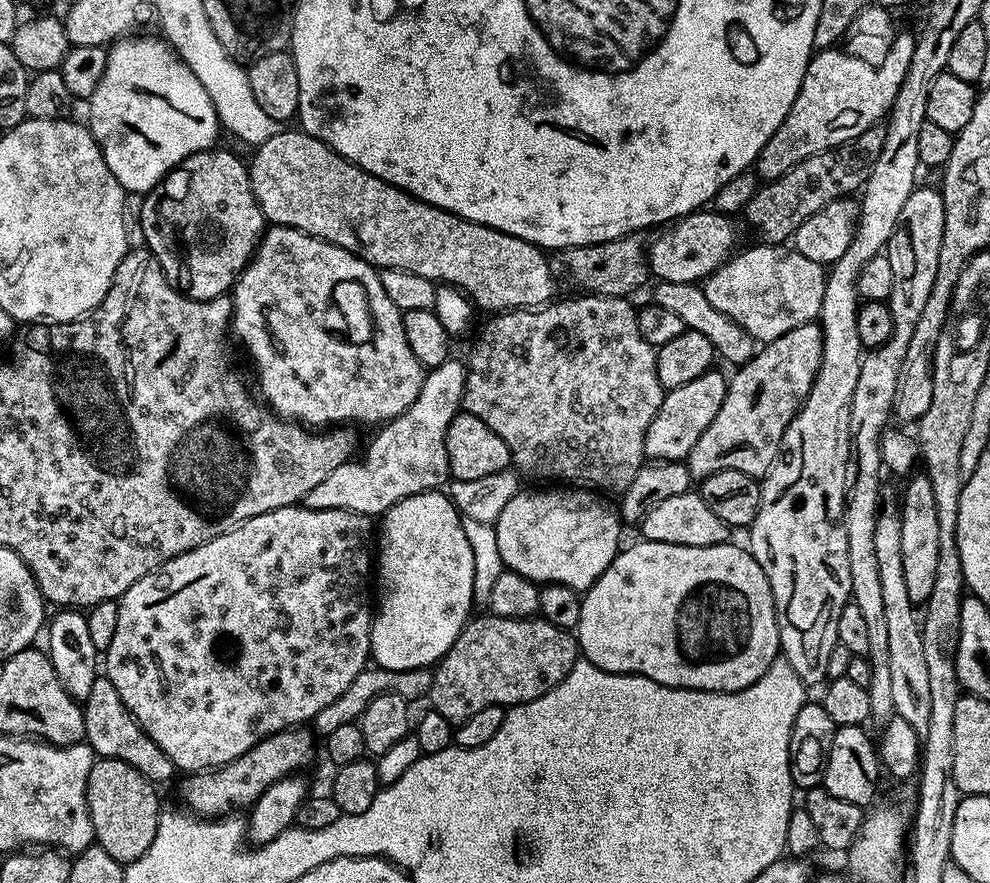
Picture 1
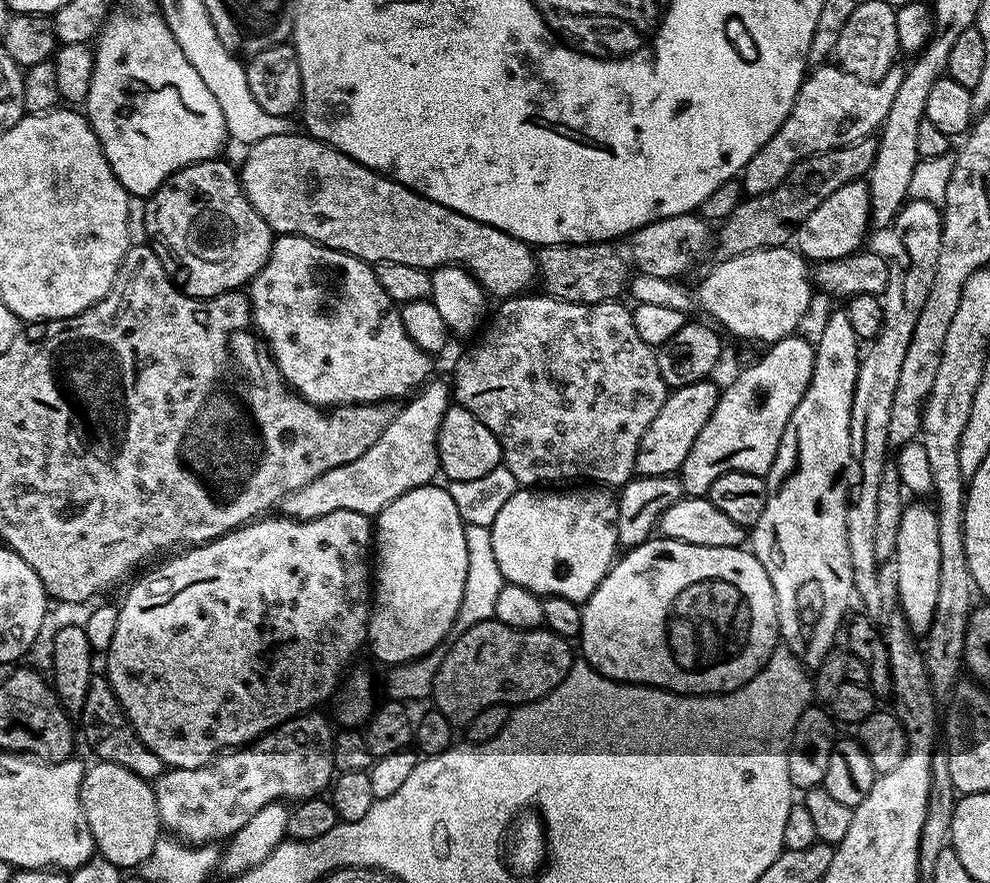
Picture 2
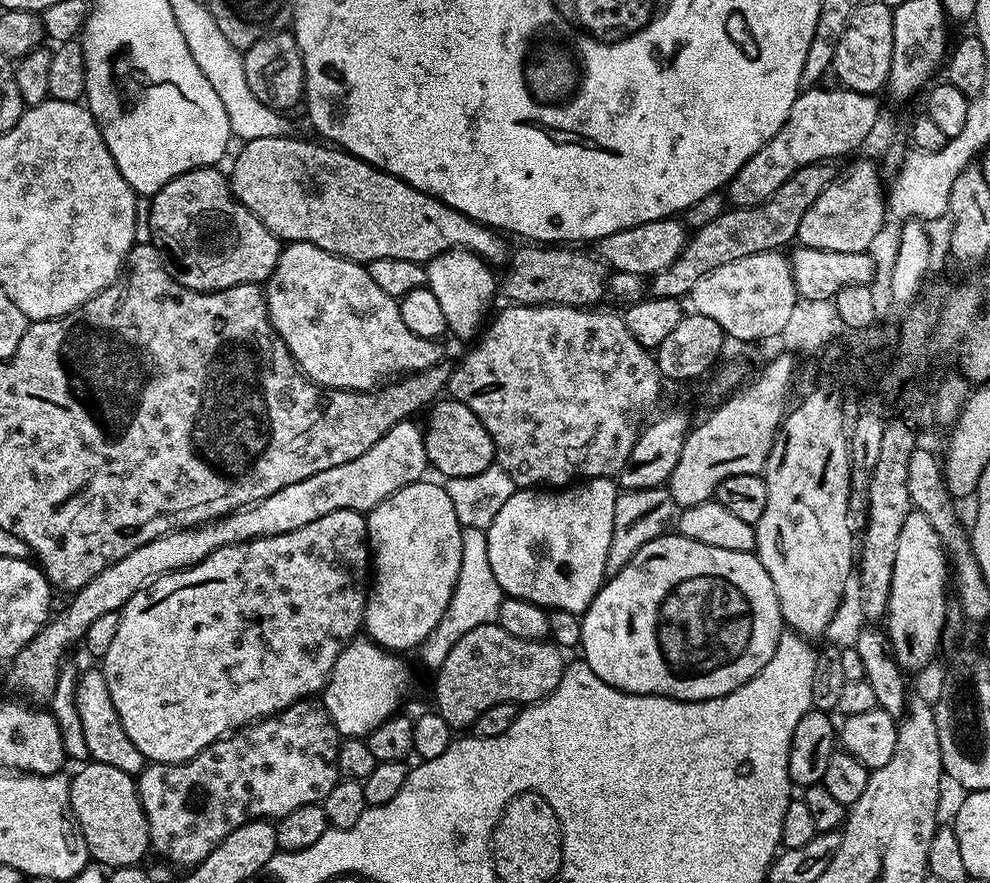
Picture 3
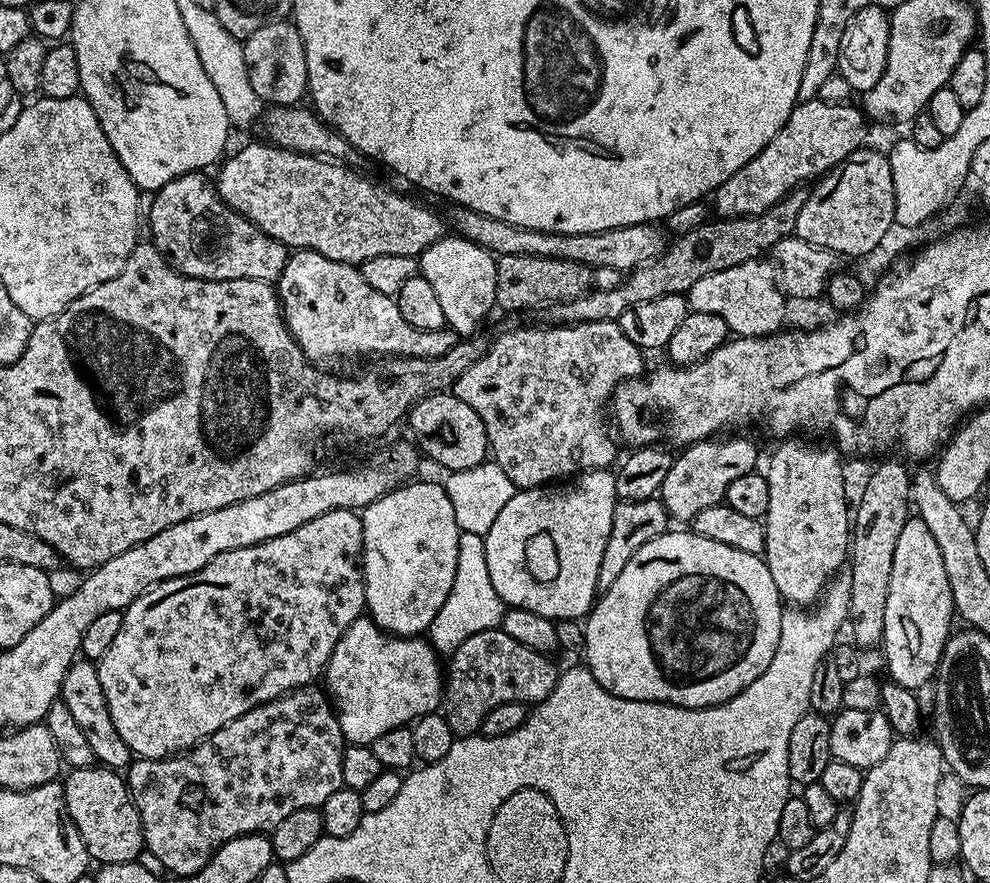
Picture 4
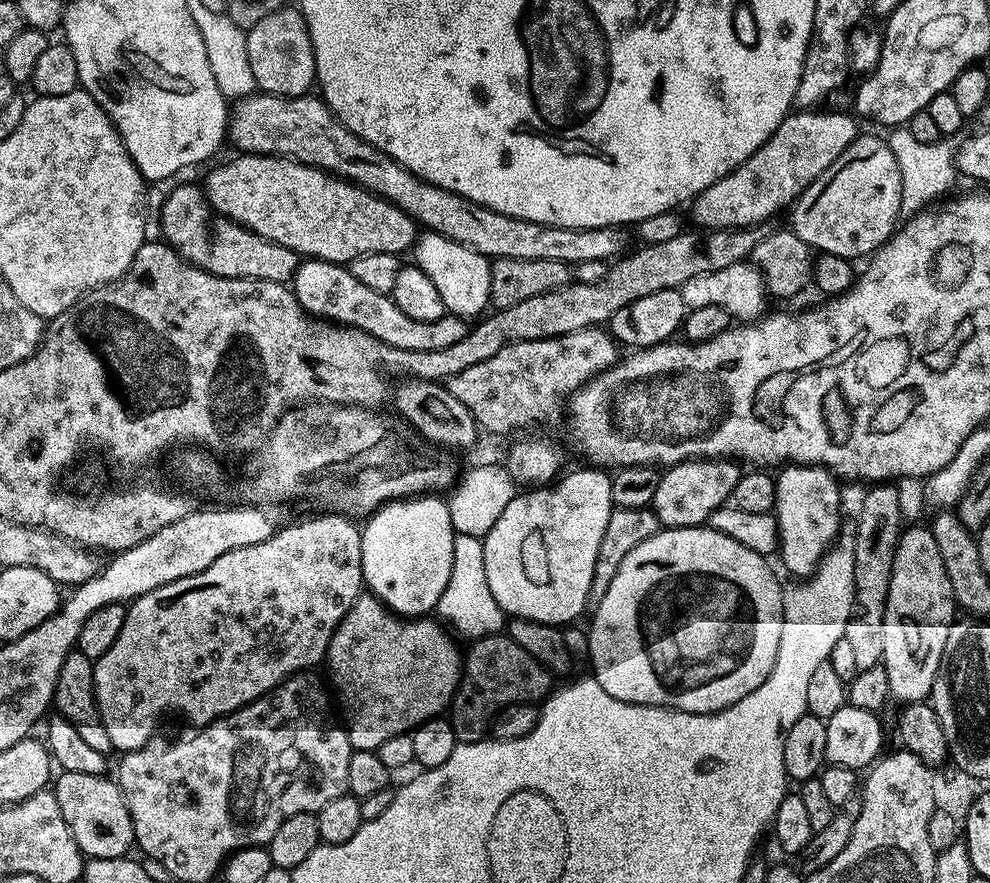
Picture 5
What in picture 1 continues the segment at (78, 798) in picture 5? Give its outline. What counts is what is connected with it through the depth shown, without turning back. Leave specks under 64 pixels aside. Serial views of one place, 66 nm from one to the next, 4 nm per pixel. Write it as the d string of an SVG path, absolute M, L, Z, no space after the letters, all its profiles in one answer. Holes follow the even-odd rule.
M100 758L90 770L86 798L90 818L94 822L95 843L100 844L102 850L106 850L106 854L110 854L110 858L119 864L134 862L142 858L146 850L150 850L150 842L154 842L162 811L156 792L157 785L134 770L134 766L121 760Z

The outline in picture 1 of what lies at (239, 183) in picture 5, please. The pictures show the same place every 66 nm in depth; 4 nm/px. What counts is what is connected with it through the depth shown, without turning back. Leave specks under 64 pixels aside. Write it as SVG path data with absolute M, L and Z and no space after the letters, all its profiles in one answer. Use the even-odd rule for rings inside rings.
M282 130L274 134L266 142L262 142L253 152L256 152L250 159L248 177L252 180L252 193L256 195L258 206L264 212L265 221L271 222L276 226L285 228L297 228L300 232L306 232L309 236L316 236L319 240L329 240L330 243L336 244L339 248L345 248L347 252L352 252L359 256L361 260L381 268L401 268L414 274L422 274L422 278L430 278L444 286L451 286L460 289L477 309L480 308L487 314L499 314L502 312L513 312L515 308L538 308L553 299L557 295L556 280L552 277L552 268L548 265L545 249L537 248L536 245L526 242L517 236L506 234L497 228L491 228L485 224L475 224L473 220L461 220L459 216L454 216L450 212L445 212L442 208L434 208L430 204L425 204L423 200L416 199L415 196L398 188L394 184L388 183L387 180L379 180L376 176L371 176L358 165L353 164L351 160L344 159L337 152L332 151L327 144L324 144L318 138L308 135L303 130L288 132Z

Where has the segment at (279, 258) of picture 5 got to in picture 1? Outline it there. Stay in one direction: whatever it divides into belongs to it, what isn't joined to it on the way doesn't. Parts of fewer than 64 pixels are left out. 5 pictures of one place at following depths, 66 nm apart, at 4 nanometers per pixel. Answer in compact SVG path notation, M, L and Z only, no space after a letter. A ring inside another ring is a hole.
M213 146L206 152L186 158L147 193L140 204L143 243L158 258L164 276L172 287L192 300L213 300L231 293L266 231L264 212L258 206L256 195L252 193L249 165L245 161L243 164L234 153L220 147Z

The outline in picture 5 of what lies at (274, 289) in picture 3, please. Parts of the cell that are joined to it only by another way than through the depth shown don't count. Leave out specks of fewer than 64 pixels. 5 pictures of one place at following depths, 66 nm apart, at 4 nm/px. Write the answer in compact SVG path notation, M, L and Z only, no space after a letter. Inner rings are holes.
M305 259L296 267L290 287L309 316L337 326L357 328L367 336L402 350L442 350L445 346L459 342L470 327L465 317L451 314L445 314L434 322L414 322L414 318L406 318L406 314L398 310L391 295L383 296L378 294L378 290L370 290L370 286L363 285L350 274L347 266L332 264L328 260Z

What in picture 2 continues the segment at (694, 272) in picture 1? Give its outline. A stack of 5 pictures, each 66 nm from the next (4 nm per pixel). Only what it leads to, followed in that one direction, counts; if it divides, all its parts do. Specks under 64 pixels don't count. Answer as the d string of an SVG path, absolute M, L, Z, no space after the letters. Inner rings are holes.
M687 212L686 214L678 214L670 218L662 218L650 222L646 226L637 228L635 232L627 237L626 256L630 261L631 267L636 272L642 274L651 274L654 278L666 278L667 280L675 280L681 276L683 272L688 272L700 259L704 256L704 251L710 248L710 224L709 221L703 220L696 212Z

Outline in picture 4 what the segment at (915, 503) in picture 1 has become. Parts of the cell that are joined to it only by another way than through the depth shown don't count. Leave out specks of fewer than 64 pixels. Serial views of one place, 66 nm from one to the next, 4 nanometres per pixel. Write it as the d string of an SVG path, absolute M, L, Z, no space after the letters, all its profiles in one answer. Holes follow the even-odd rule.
M909 518L906 526L902 526L898 543L894 549L894 566L890 573L890 594L886 594L886 626L884 627L884 660L888 663L887 675L895 682L913 690L920 690L924 683L931 681L940 665L942 650L946 646L954 625L954 609L950 582L946 579L946 565L942 562L942 554L930 534L926 522L919 518Z

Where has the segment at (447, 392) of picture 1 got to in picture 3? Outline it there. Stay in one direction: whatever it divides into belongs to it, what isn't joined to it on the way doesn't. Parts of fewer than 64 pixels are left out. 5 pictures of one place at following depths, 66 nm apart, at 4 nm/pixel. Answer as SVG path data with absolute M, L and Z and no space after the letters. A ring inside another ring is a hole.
M415 419L398 422L398 426L382 434L382 438L378 438L378 442L374 442L366 454L354 458L354 462L342 462L342 466L310 474L310 478L282 486L282 490L270 494L270 498L262 498L257 504L249 504L246 508L239 508L236 512L211 520L209 524L200 524L197 528L179 528L176 532L154 538L154 542L146 542L146 546L138 546L138 550L130 550L126 558L114 562L89 584L79 588L69 599L72 601L65 606L64 613L61 616L53 615L43 630L14 657L10 664L12 669L8 672L8 684L16 691L13 693L23 694L32 702L51 701L60 666L66 660L64 651L71 644L79 645L83 641L90 622L102 618L102 614L119 612L130 597L148 587L159 576L194 566L214 554L214 550L222 550L247 540L261 540L264 536L286 534L290 530L310 526L310 522L318 522L318 518L338 510L367 514L387 496L393 496L411 484L420 483L425 479L427 472L424 471L429 471L430 465L424 433L421 425L416 423Z

